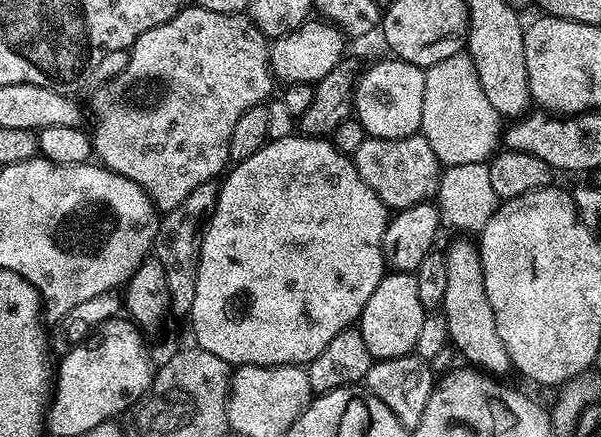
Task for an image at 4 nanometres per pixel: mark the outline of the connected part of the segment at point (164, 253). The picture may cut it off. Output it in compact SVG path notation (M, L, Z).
M216 180L203 183L179 203L179 207L168 210L157 222L157 238L153 241L152 252L163 263L163 271L167 271L167 291L169 292L169 307L174 314L188 315L191 303L195 303L195 279L201 258L201 238L210 213L217 205Z

